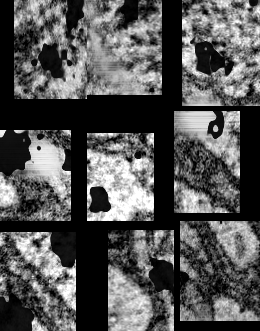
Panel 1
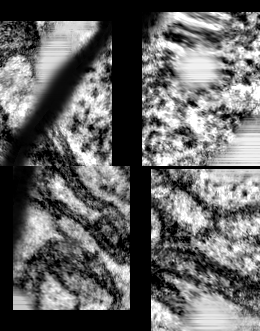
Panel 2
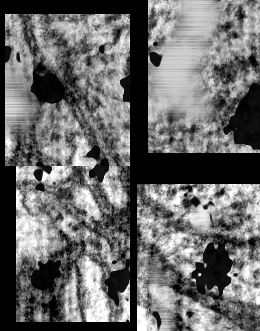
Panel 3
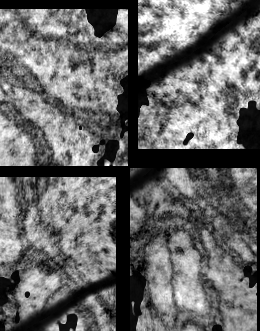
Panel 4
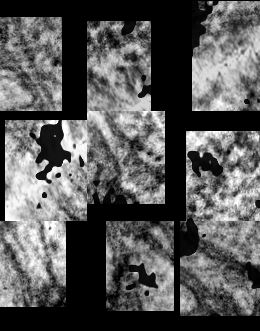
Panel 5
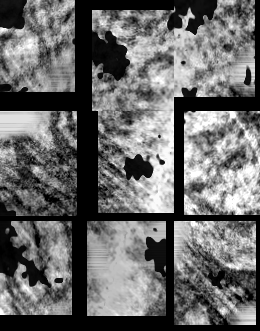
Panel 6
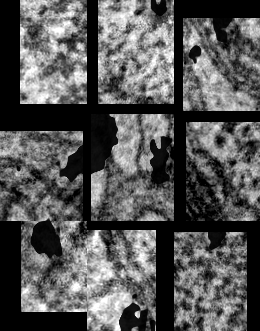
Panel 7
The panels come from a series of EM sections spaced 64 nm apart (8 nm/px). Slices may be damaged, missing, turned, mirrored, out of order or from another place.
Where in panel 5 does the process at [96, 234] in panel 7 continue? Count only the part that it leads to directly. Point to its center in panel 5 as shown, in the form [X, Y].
[5, 92]

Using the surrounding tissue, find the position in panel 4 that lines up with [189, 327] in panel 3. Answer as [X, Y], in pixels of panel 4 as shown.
[48, 138]

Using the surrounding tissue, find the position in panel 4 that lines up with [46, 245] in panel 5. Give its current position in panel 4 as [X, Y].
[170, 253]

